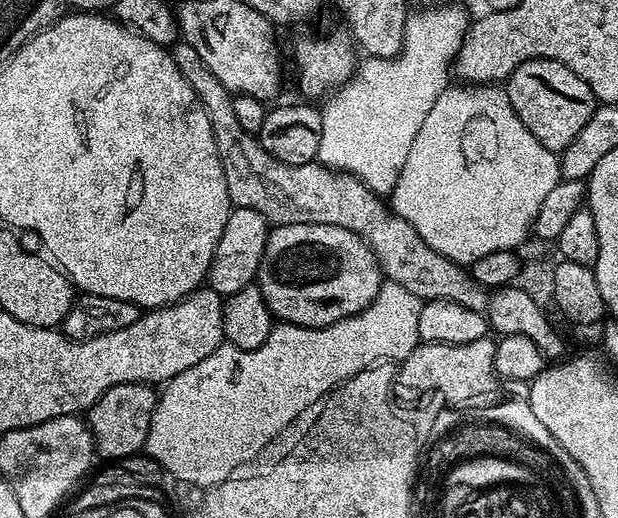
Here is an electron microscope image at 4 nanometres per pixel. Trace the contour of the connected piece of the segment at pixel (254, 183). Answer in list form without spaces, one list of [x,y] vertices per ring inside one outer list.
[[[177,42],[172,45],[170,51],[182,78],[186,78],[186,82],[190,82],[194,94],[203,102],[205,110],[208,111],[210,126],[214,130],[214,142],[218,146],[218,154],[222,158],[222,170],[226,174],[226,190],[235,207],[258,210],[258,214],[265,216],[269,225],[272,226],[333,224],[339,228],[350,230],[361,236],[371,246],[373,254],[376,255],[376,261],[380,264],[381,273],[391,283],[406,286],[406,290],[410,290],[410,294],[414,294],[421,302],[453,300],[458,302],[458,306],[467,306],[470,310],[487,313],[490,299],[489,289],[483,288],[472,277],[471,271],[465,265],[455,264],[450,258],[438,254],[438,250],[426,246],[426,242],[417,234],[414,226],[410,226],[410,222],[406,222],[396,215],[385,201],[383,204],[368,189],[371,187],[365,181],[348,172],[337,172],[326,168],[319,162],[311,164],[278,162],[278,158],[271,156],[260,145],[259,139],[253,133],[242,130],[242,126],[238,126],[238,118],[234,118],[234,106],[232,105],[233,93],[224,88],[222,82],[218,82],[218,78],[214,78],[214,74],[210,74],[210,68],[206,66],[206,62],[202,62],[202,58],[198,58],[198,50],[194,50],[194,46],[189,44]]]

